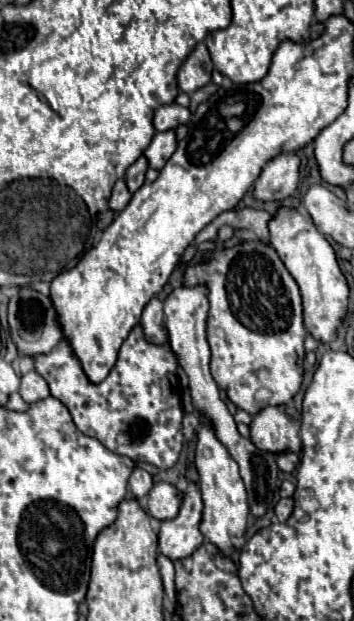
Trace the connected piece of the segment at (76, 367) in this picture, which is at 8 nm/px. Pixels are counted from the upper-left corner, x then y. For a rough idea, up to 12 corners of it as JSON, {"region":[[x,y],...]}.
{"region":[[135,326],[91,384],[61,340],[35,370],[107,450],[171,468],[183,446],[171,348]]}

